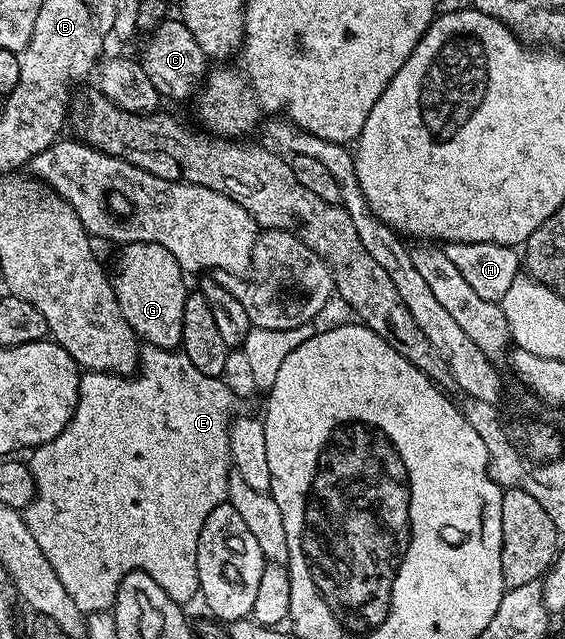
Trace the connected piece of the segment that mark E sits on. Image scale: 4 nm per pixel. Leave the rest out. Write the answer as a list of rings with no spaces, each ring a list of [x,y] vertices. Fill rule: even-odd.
[[[142,345],[140,347],[139,369],[132,376],[121,374],[85,372],[81,375],[79,384],[79,400],[67,428],[55,436],[47,444],[36,447],[28,455],[27,465],[33,474],[34,496],[23,510],[27,528],[31,528],[31,536],[43,548],[43,556],[47,556],[48,563],[59,576],[59,584],[67,588],[67,596],[75,600],[75,608],[88,616],[112,611],[116,600],[120,582],[133,570],[141,570],[159,584],[171,600],[180,604],[187,604],[194,597],[198,597],[199,568],[197,567],[197,549],[199,548],[199,532],[203,532],[203,524],[207,524],[207,516],[215,512],[229,497],[229,476],[231,473],[231,459],[229,457],[229,424],[234,413],[233,402],[235,396],[227,388],[227,384],[220,378],[203,376],[191,360],[187,360],[184,352],[174,350],[160,350],[157,347]]]

